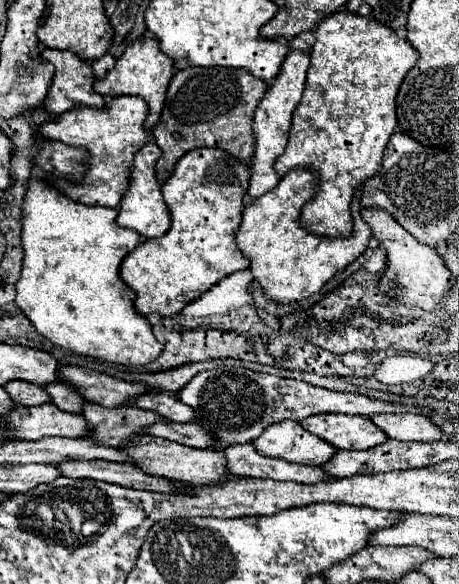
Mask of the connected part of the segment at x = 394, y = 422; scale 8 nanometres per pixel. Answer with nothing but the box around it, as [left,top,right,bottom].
[371,414,441,442]

